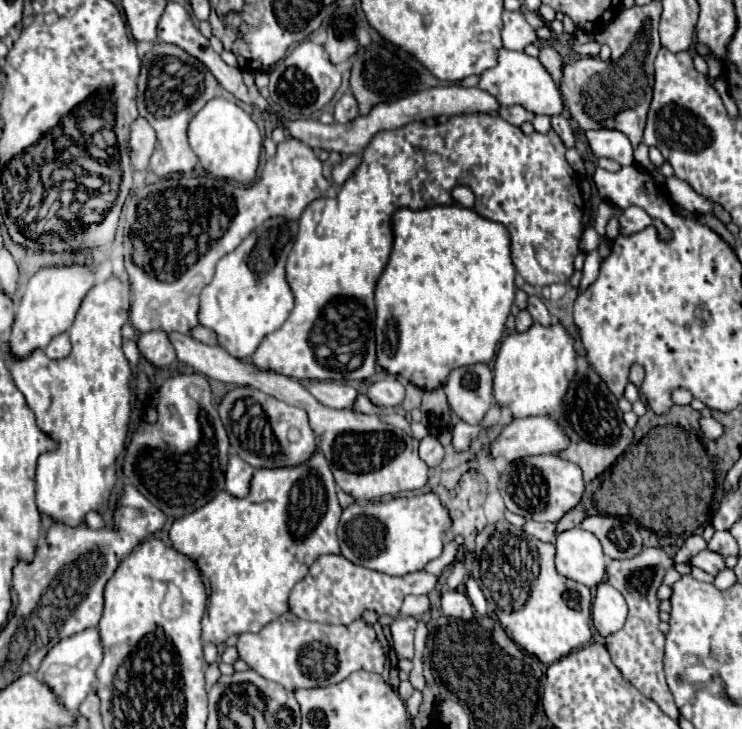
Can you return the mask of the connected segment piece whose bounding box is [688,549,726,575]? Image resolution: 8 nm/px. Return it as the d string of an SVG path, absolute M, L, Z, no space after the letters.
M704 549L704 551L700 551L698 555L690 557L688 563L694 565L694 567L700 567L702 571L706 571L706 573L710 573L710 575L716 575L720 569L726 567L722 555L716 555L714 551L708 551L708 549Z

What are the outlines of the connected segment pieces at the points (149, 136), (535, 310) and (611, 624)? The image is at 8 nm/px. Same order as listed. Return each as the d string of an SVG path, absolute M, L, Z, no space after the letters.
M138 117L132 123L132 131L130 131L130 159L136 171L148 171L154 145L156 145L156 133L152 131L146 119Z
M530 297L530 301L528 301L528 313L532 315L532 319L534 319L536 323L540 323L540 325L544 325L544 327L552 325L552 317L550 317L550 313L548 313L548 309L546 309L546 305L542 303L540 297Z
M600 583L594 603L592 603L592 621L602 637L608 637L624 627L626 621L626 601L620 591L610 583Z

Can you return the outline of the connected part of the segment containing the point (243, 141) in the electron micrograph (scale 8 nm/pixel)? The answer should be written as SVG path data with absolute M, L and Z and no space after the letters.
M214 97L212 101L208 101L190 121L188 141L192 151L198 155L202 167L206 169L206 173L222 179L232 179L242 185L254 181L260 163L262 135L252 117L236 103L222 97Z

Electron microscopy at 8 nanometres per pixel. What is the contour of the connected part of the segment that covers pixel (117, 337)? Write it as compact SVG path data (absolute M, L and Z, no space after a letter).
M110 277L106 283L96 285L84 297L80 311L74 319L74 344L66 359L52 361L48 357L38 357L34 351L26 359L12 359L6 355L6 365L10 367L16 387L26 397L28 407L36 415L36 425L50 439L56 441L56 449L42 453L36 467L36 505L42 515L52 517L54 521L78 527L84 523L88 511L104 513L108 507L108 497L116 483L116 461L124 451L124 441L128 435L130 421L130 377L132 369L122 353L122 325L128 321L130 309L130 285L122 283L116 277Z

